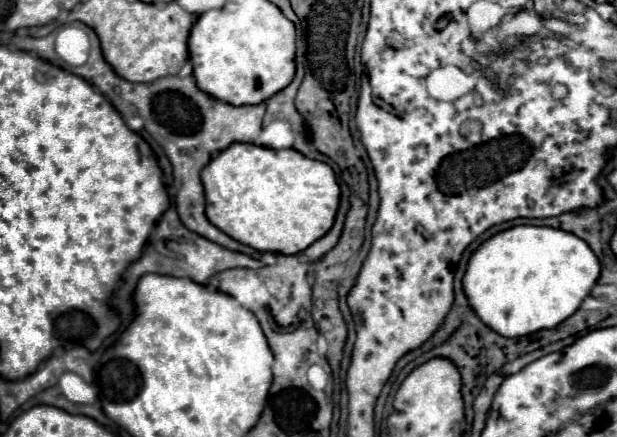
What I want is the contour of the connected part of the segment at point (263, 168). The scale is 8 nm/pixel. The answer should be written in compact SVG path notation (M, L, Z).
M232 143L232 147L224 149L218 157L214 157L202 169L202 183L204 183L204 189L206 189L206 217L210 219L210 223L216 225L216 227L220 227L232 239L236 239L236 241L240 241L244 245L250 245L252 249L262 251L262 253L272 251L272 253L282 253L282 255L296 255L296 253L304 251L306 247L310 247L314 241L318 241L320 237L324 237L330 231L330 227L334 223L334 217L336 217L336 211L338 211L338 205L340 205L340 185L336 181L334 169L328 163L322 163L322 161L314 161L314 159L304 157L296 149L278 149L276 151L276 149L248 145L248 143Z

